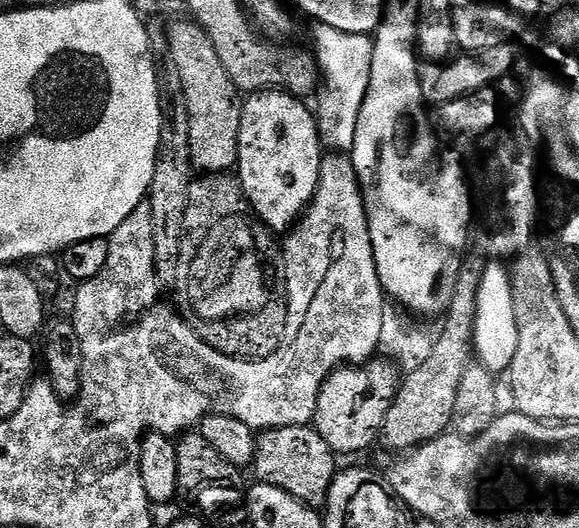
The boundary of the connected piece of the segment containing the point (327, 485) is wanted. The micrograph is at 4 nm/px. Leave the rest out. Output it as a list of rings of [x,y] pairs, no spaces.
[[[290,425],[265,430],[256,445],[254,464],[256,471],[265,479],[265,484],[293,492],[301,497],[308,495],[327,496],[332,490],[333,478],[337,474],[337,452],[315,426]]]

